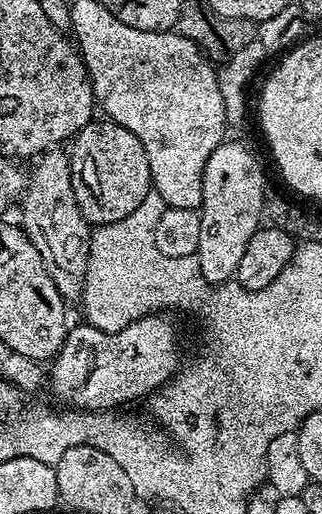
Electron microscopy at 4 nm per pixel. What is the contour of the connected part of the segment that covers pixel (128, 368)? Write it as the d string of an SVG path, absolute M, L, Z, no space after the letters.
M157 313L155 315L147 315L142 317L138 321L134 321L130 325L126 325L126 329L122 329L118 333L106 333L102 329L97 327L89 327L87 325L81 325L81 327L73 326L69 330L68 335L64 338L64 344L62 349L56 354L56 358L51 360L50 363L50 387L52 383L52 391L61 399L61 404L75 405L80 409L87 409L88 411L112 411L113 409L120 409L123 403L132 403L135 399L151 396L153 391L160 390L182 366L182 358L180 359L180 343L176 340L176 327L168 319L169 316L164 313Z

